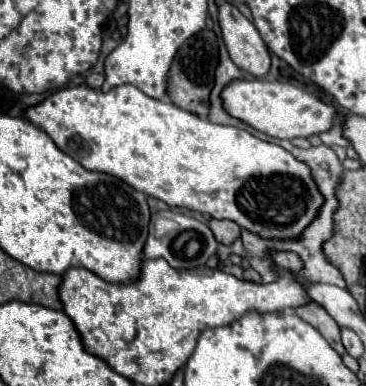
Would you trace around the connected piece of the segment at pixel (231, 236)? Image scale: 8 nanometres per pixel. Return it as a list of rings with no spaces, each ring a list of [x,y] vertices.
[[[210,219],[210,229],[216,235],[218,243],[226,243],[230,245],[234,239],[240,237],[240,227],[232,221],[218,221],[218,219]]]

